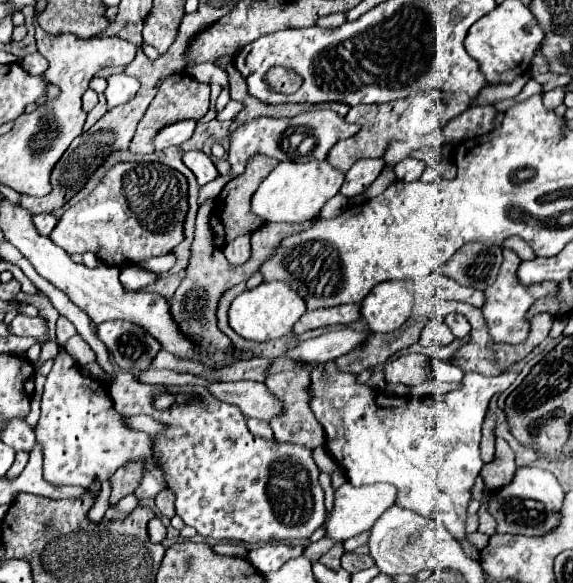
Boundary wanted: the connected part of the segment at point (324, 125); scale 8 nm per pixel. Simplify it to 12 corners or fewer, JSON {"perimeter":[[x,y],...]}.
{"perimeter":[[335,111],[257,117],[231,135],[229,177],[199,189],[199,205],[245,171],[249,157],[325,161],[361,127]]}

